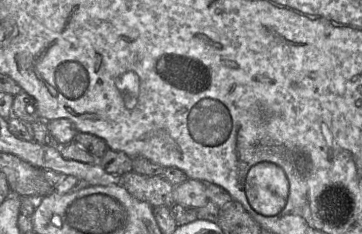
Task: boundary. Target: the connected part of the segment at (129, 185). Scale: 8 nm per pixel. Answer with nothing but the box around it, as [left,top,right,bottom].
[120,171,175,207]

